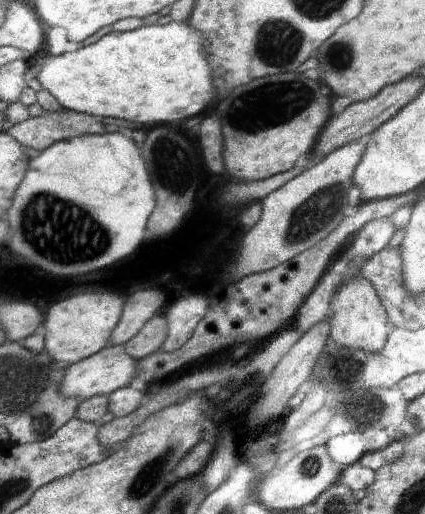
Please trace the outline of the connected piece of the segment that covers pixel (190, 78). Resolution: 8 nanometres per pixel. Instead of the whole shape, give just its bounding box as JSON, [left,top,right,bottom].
[39,22,214,126]

